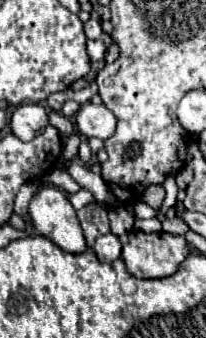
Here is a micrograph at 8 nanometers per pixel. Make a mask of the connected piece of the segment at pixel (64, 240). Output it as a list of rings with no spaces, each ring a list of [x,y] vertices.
[[[55,187],[39,189],[29,203],[29,215],[35,231],[63,251],[83,253],[87,249],[77,213],[63,191]]]

